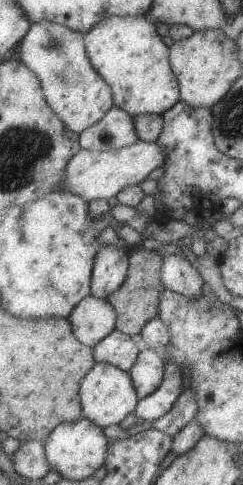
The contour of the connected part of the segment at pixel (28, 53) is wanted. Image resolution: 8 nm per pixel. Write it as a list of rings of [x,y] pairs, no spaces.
[[[45,19],[32,24],[19,47],[20,59],[40,76],[46,99],[69,130],[81,134],[103,120],[116,105],[113,89],[93,66],[84,32]]]

